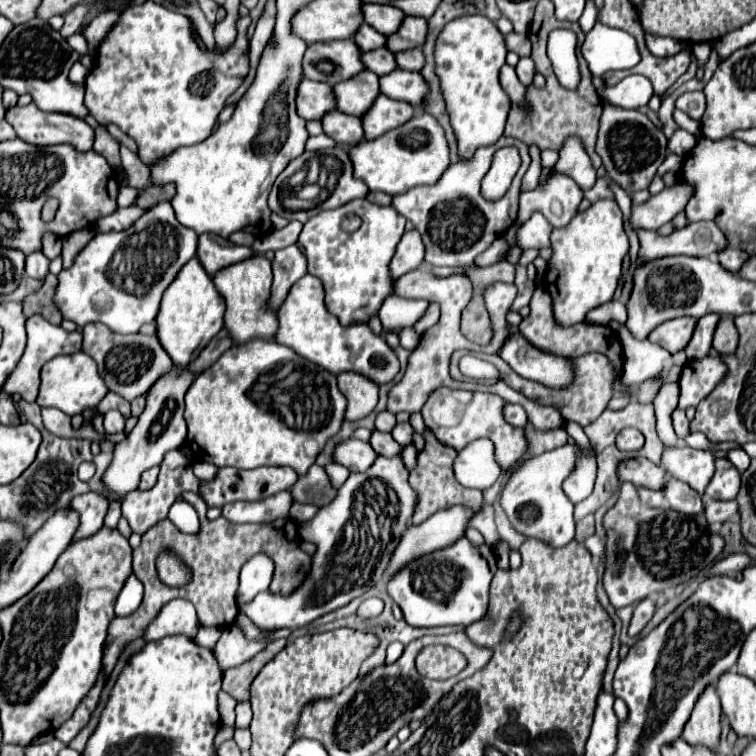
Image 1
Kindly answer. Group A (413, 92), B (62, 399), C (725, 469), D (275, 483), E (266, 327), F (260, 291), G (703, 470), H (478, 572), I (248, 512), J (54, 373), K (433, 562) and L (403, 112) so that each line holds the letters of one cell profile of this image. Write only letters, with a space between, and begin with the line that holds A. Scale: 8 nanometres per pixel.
A
B J
C
D
E F
G
H K
I
L

